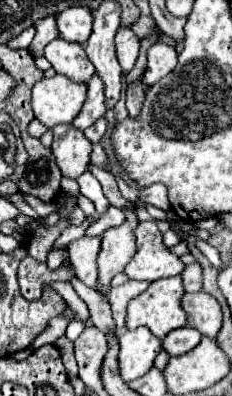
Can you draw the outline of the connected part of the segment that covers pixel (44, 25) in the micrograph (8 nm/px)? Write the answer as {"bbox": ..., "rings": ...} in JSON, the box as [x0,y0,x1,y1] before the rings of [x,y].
{"bbox":[29,16,59,56],"rings":[[[47,16],[47,18],[41,18],[39,22],[33,24],[35,30],[37,30],[37,34],[35,34],[35,38],[33,38],[31,46],[29,46],[33,56],[43,56],[45,46],[59,36],[59,30],[57,30],[55,22],[57,22],[57,16]]]}

